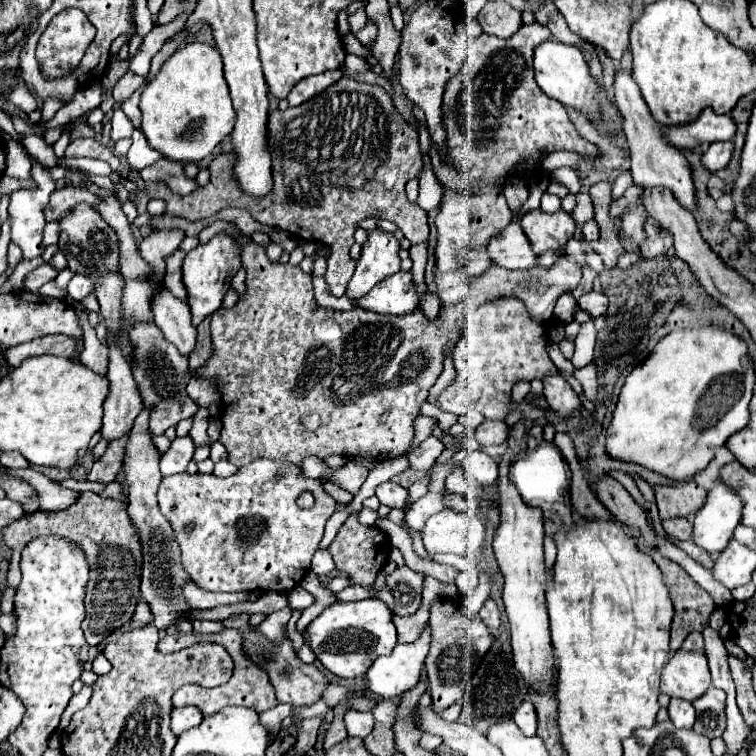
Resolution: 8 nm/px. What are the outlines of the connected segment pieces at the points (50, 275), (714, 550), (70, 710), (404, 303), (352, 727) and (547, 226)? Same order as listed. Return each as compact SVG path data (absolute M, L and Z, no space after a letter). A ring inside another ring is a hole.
M44 262L42 266L38 266L34 272L30 272L24 280L24 290L28 292L36 292L40 286L44 286L46 282L54 280L58 276L58 270L50 264L50 262Z
M716 478L712 490L706 496L704 506L694 514L692 540L708 554L718 554L728 546L734 528L740 524L740 516L740 496L720 478Z
M82 686L82 690L80 690L76 696L72 696L72 700L70 700L68 708L66 708L66 710L64 710L64 714L62 714L60 730L64 730L64 728L70 724L72 716L74 716L78 710L82 710L82 708L86 708L86 706L88 706L90 696L92 696L92 686Z
M396 272L382 280L372 292L360 300L356 300L360 308L390 314L390 316L404 316L418 308L418 296L412 282L410 272Z
M346 710L344 724L348 728L348 736L366 738L370 734L370 730L374 728L374 716L364 714L364 712L356 712L356 710Z
M532 210L522 216L520 226L536 254L542 254L546 250L562 250L576 232L574 218L564 210L558 210L554 214Z

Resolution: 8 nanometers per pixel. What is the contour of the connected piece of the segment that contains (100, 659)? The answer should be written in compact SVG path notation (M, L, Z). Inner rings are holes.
M100 652L96 658L94 658L94 662L92 662L92 672L94 674L108 674L112 670L112 664L106 660L106 656Z

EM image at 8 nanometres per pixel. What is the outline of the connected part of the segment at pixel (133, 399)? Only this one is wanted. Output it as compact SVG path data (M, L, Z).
M110 346L110 364L106 378L110 380L110 394L104 402L102 440L112 442L120 440L132 430L134 418L142 412L144 404L132 370L116 346Z

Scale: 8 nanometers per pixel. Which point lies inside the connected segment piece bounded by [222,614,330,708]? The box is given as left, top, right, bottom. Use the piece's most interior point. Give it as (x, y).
(299, 684)

